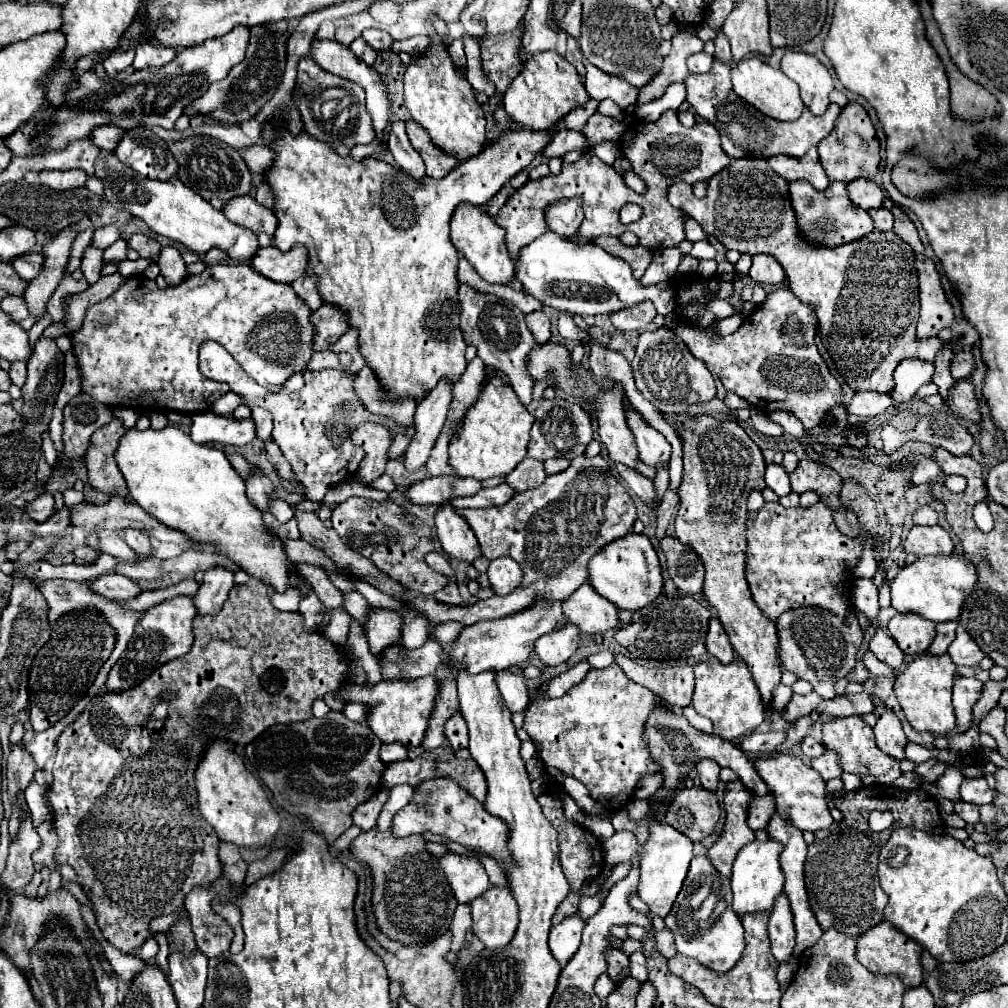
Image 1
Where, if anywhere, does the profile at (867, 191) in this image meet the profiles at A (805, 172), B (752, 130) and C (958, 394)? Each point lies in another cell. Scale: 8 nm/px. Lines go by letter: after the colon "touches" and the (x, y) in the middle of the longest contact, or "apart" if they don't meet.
A: apart
B: apart
C: apart

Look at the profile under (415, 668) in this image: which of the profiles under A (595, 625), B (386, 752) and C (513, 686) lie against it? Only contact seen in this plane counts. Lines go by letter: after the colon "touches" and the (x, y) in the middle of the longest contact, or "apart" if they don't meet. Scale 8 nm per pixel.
A: apart
B: apart
C: apart

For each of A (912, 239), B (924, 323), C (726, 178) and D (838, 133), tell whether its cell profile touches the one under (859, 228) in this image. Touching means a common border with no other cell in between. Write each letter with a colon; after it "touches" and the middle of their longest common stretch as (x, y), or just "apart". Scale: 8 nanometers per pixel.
A: apart
B: apart
C: touches (817, 245)
D: touches (839, 181)

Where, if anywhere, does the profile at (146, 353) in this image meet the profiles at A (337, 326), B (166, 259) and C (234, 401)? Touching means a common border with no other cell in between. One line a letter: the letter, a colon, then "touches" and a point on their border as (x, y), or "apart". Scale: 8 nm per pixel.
A: touches (315, 331)
B: touches (180, 282)
C: touches (219, 398)

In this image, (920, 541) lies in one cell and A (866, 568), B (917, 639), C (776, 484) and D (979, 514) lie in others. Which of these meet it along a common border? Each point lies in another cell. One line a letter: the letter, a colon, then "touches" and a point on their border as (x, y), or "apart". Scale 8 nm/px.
A: apart
B: apart
C: apart
D: apart

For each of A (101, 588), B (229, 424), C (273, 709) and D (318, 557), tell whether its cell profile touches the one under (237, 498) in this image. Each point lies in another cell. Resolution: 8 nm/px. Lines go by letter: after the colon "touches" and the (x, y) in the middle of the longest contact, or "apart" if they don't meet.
A: apart
B: touches (197, 442)
C: touches (262, 581)
D: touches (284, 552)

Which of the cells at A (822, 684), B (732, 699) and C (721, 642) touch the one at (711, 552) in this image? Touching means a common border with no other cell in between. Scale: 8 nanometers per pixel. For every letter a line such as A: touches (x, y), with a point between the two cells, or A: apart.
A: touches (778, 645)
B: touches (755, 683)
C: touches (725, 632)

